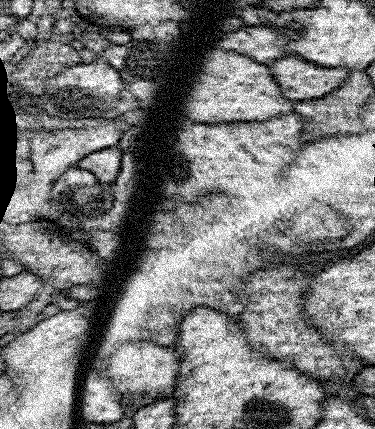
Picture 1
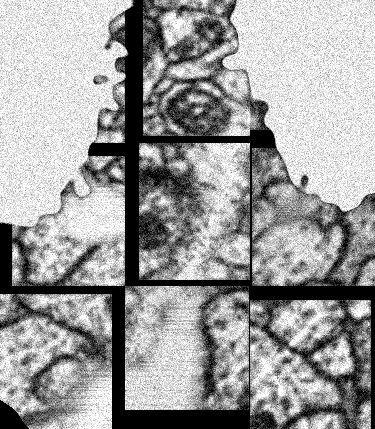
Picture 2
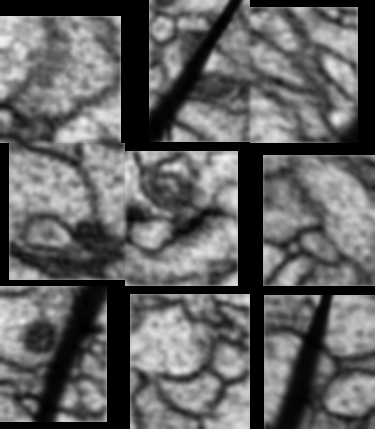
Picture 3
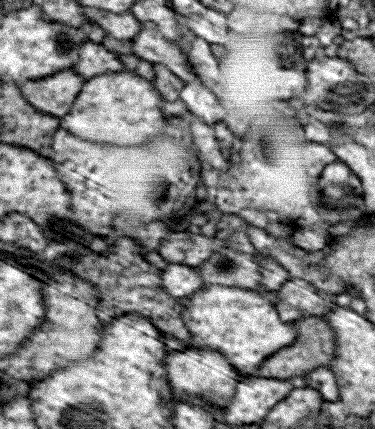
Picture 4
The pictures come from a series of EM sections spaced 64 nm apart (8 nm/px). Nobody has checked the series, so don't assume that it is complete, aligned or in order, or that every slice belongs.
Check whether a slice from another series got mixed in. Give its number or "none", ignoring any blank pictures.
none

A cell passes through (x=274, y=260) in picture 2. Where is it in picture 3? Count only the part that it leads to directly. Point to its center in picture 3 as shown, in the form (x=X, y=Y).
(x=349, y=322)

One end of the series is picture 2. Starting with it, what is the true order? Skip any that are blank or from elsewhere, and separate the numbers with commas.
2, 3, 1, 4

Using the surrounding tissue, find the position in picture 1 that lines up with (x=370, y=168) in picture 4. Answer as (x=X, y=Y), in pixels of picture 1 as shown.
(x=40, y=172)

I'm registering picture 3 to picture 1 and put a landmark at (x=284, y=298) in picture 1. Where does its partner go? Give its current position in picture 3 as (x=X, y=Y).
(x=82, y=43)

